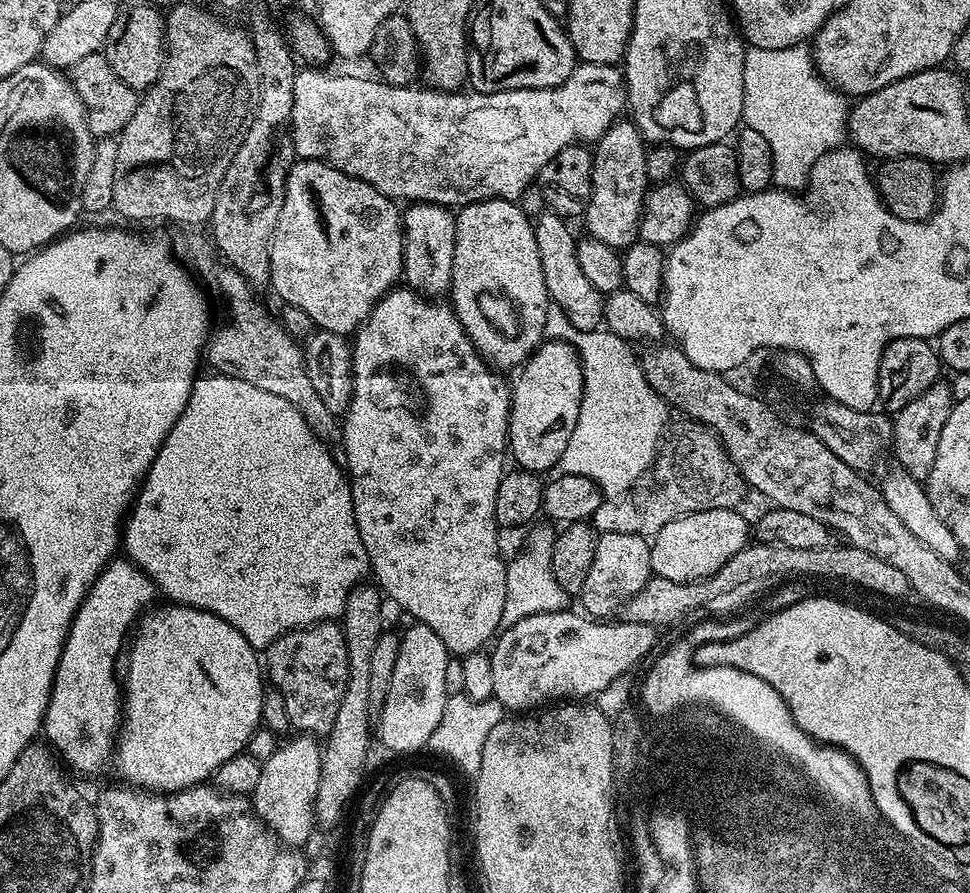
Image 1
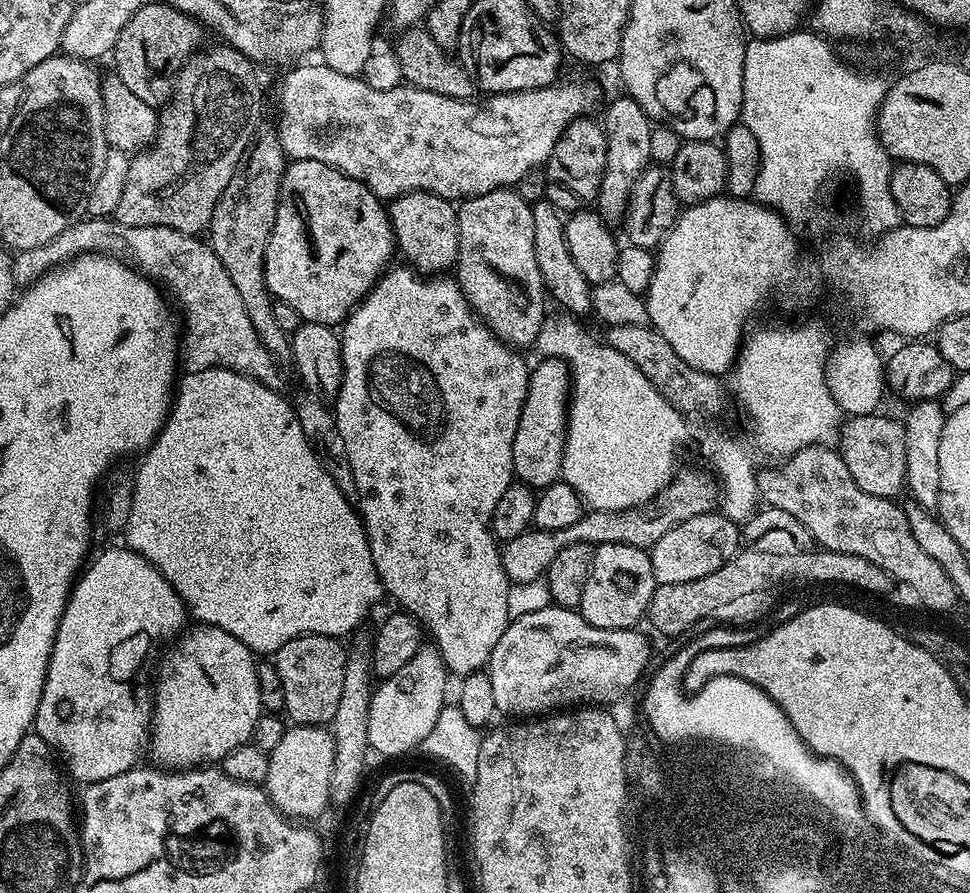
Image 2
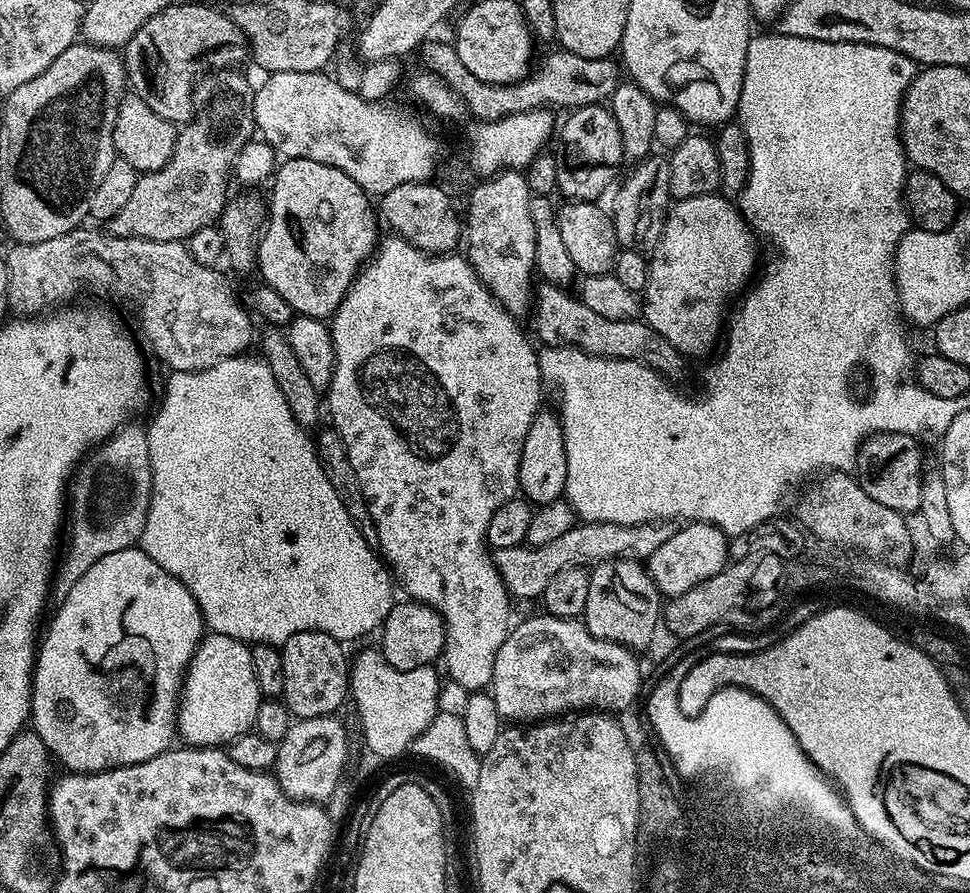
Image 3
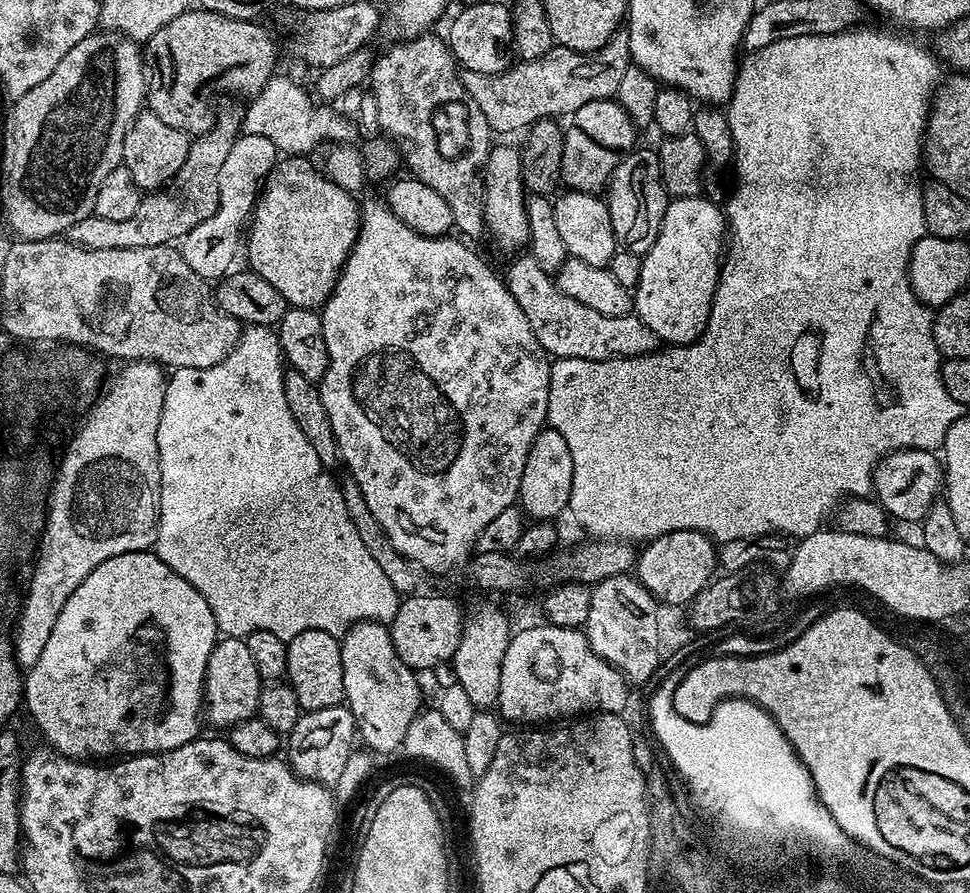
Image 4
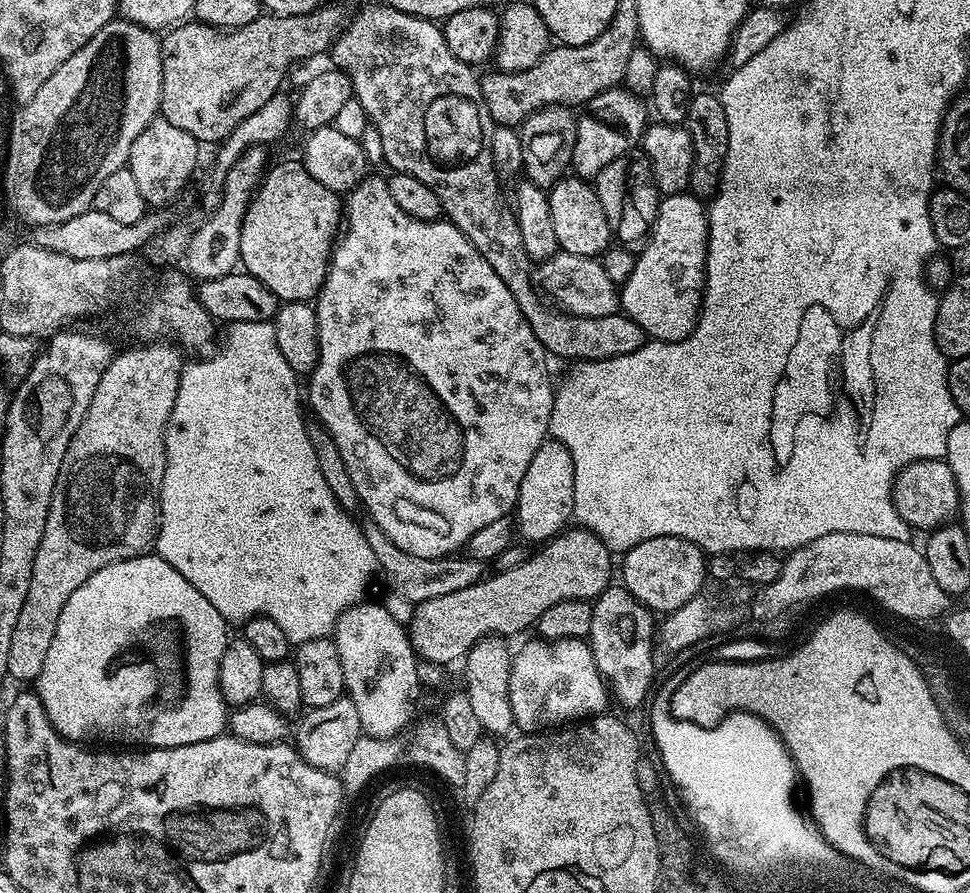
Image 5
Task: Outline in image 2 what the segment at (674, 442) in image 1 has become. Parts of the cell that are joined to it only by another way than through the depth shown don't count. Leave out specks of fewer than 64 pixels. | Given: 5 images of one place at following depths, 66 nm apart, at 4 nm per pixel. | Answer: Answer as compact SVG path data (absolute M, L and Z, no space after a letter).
M688 468L685 472L677 471L674 479L655 500L639 507L628 508L624 512L597 512L584 514L578 522L566 529L556 532L529 530L518 534L518 538L507 541L501 549L503 568L512 584L527 584L529 580L543 577L550 562L562 550L571 544L629 544L648 550L670 530L673 524L697 516L703 512L713 511L717 496L718 481L711 471L703 472L700 468Z

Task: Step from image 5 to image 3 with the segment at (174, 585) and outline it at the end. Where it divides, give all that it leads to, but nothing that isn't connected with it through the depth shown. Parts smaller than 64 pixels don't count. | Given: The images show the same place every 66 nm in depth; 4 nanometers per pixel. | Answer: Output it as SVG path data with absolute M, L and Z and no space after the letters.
M133 546L126 550L118 550L115 554L106 554L106 558L98 558L74 586L70 586L63 593L64 601L60 604L60 609L52 616L52 621L48 624L48 633L43 633L38 644L36 653L36 666L32 670L32 715L30 717L31 727L42 738L42 742L48 747L49 753L56 756L65 764L68 772L105 772L111 768L121 768L130 766L138 762L146 762L158 754L169 751L177 739L176 731L176 710L180 698L180 689L184 687L184 672L188 668L188 663L192 661L196 647L206 635L206 625L198 602L150 554L146 554L139 546Z

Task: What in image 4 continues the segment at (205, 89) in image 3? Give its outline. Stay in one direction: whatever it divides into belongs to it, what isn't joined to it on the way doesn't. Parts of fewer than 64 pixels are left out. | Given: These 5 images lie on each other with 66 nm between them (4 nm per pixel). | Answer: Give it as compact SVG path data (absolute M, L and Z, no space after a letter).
M238 107L216 112L212 129L203 136L197 136L188 145L186 162L182 170L173 178L171 184L165 184L159 190L141 195L138 210L122 222L110 222L99 218L89 218L78 225L79 243L85 248L110 250L111 248L141 248L142 246L171 245L180 242L188 231L205 222L218 208L218 178L222 162L229 157L230 148L242 132L242 112Z

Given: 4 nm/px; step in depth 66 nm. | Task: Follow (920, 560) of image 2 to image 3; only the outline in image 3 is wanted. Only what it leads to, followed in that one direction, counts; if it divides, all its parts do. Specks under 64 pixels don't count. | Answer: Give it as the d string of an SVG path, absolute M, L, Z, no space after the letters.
M829 471L827 473L828 476L825 478L824 481L821 482L820 488L812 488L809 490L808 493L805 494L804 497L800 500L800 505L796 508L796 516L795 519L799 521L802 525L805 533L811 534L815 539L818 540L825 540L826 542L839 542L840 544L854 544L860 545L861 548L866 548L868 551L871 552L886 552L886 551L893 551L893 559L901 560L905 557L909 557L914 552L914 546L912 546L912 532L908 529L908 524L903 515L899 512L895 512L894 510L890 510L890 506L882 506L882 502L874 502L874 498L870 498L870 494L866 494L866 490L864 489L863 483L858 479L855 480L855 475L849 474L847 472L833 472Z

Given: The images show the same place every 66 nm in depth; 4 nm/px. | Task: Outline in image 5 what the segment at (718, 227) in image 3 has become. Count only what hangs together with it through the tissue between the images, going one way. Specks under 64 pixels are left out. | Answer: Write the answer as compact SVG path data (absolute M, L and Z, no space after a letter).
M691 191L664 196L652 230L639 249L634 274L626 278L619 289L620 308L638 326L642 326L645 337L653 340L681 340L696 329L696 318L700 315L700 302L704 299L704 263L708 253L708 209L705 201L693 196Z

